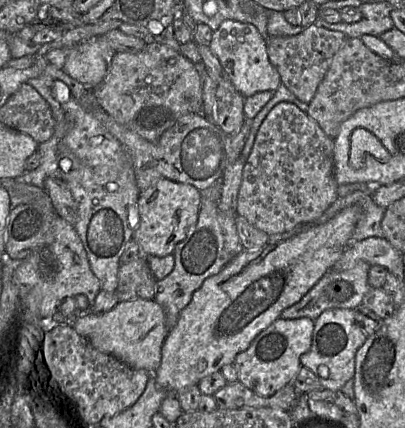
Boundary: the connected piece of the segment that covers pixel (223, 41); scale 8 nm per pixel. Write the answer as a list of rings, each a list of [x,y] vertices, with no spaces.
[[[224,20],[214,31],[209,48],[219,60],[236,90],[245,98],[262,91],[275,92],[282,83],[279,73],[269,61],[266,40],[250,23]]]

